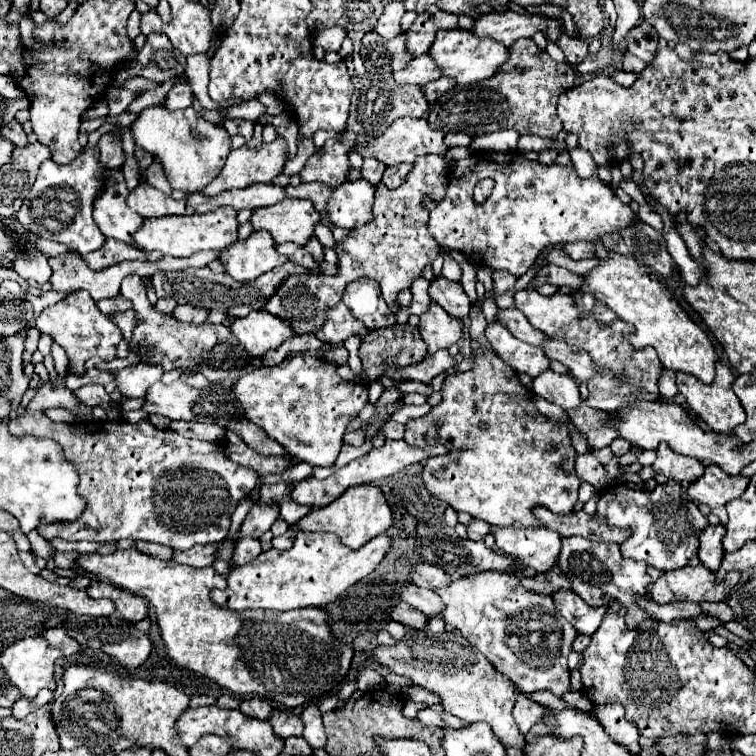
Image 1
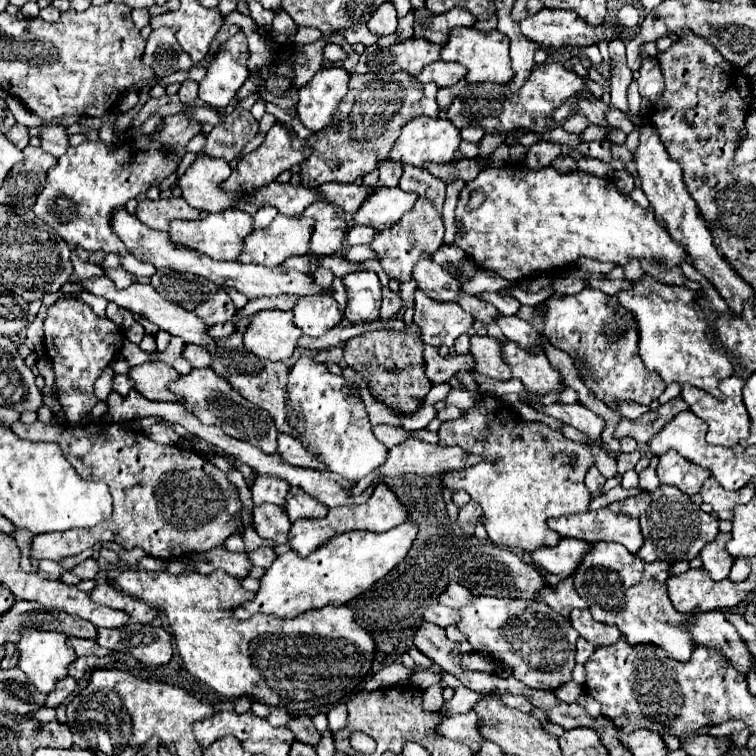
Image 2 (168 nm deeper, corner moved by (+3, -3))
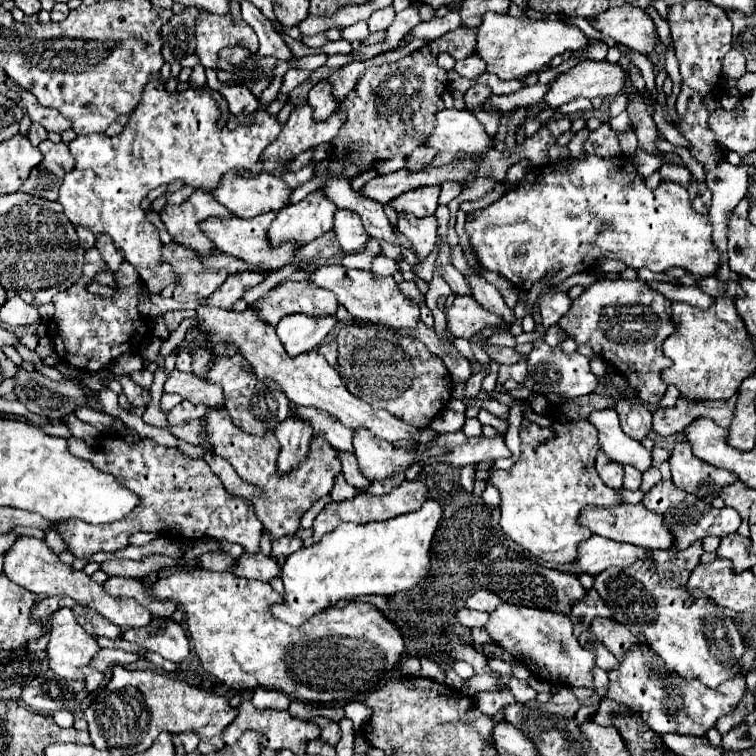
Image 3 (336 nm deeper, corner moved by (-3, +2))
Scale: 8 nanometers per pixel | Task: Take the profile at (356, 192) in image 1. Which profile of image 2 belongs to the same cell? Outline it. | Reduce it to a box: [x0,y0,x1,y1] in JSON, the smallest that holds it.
[354,186,416,230]

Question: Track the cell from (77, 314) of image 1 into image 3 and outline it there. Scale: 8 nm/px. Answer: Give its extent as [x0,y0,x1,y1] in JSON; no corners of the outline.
[48,247,148,373]

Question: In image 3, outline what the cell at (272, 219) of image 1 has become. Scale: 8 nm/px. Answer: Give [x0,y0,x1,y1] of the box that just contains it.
[334,211,370,253]

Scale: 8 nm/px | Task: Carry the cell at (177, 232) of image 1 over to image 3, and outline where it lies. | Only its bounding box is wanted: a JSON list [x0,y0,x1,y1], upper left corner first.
[202,213,300,271]

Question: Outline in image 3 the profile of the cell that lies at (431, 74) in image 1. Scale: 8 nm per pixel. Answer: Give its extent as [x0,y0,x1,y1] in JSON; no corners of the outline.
[454,55,486,79]

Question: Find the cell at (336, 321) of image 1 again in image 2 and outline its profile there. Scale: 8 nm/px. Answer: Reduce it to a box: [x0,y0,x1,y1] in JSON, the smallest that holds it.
[294,294,342,336]

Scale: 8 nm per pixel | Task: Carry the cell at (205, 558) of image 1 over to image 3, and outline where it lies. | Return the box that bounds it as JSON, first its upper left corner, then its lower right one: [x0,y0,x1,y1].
[234,553,282,581]

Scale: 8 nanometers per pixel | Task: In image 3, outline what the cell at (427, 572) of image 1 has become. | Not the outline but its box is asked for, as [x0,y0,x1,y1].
[466,591,502,611]

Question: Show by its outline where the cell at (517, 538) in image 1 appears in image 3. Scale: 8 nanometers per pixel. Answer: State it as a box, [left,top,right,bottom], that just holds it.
[578,535,650,575]

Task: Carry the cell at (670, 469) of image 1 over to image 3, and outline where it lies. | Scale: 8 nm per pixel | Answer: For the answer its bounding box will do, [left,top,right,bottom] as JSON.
[670,443,738,503]

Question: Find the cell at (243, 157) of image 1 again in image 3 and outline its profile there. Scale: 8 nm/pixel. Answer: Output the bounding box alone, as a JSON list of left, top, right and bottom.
[264,103,346,171]

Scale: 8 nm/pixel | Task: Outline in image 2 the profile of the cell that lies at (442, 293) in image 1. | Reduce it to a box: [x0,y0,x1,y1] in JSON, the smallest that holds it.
[412,260,460,302]

